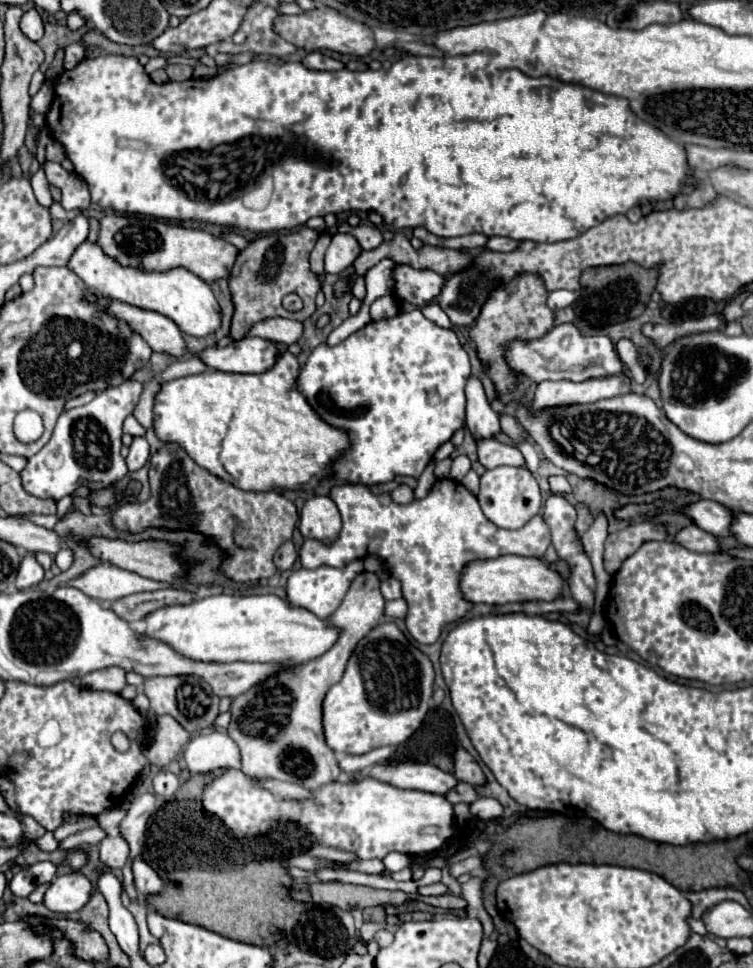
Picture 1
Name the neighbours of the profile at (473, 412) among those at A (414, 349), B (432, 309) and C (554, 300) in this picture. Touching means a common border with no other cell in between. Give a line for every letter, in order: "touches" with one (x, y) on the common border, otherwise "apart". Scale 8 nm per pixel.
A: touches (465, 403)
B: apart
C: apart

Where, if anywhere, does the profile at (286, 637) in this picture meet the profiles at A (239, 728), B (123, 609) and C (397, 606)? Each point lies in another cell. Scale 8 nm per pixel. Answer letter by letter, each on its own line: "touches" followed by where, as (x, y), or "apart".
A: touches (319, 655)
B: touches (166, 605)
C: apart

